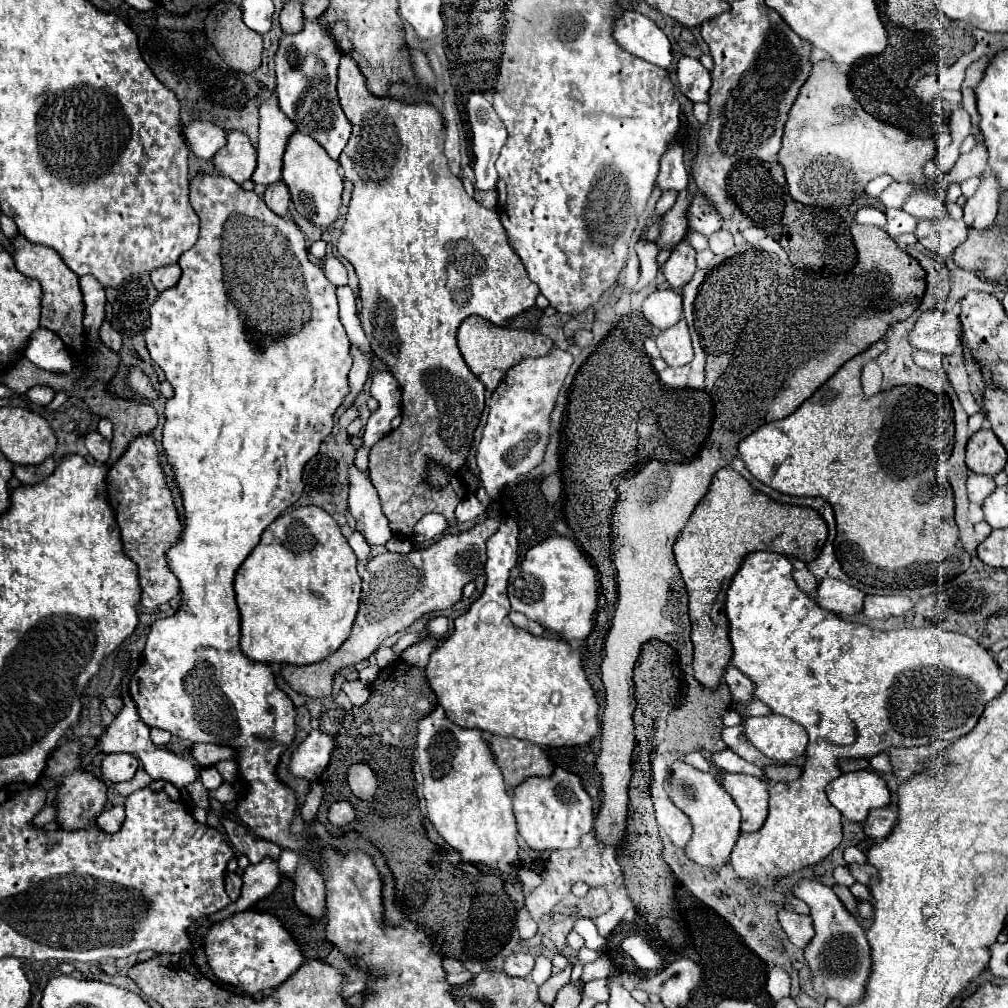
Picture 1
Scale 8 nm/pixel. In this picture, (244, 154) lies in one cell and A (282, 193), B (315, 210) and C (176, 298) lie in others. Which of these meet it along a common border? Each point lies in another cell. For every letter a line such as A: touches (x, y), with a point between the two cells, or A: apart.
A: apart
B: apart
C: touches (230, 179)

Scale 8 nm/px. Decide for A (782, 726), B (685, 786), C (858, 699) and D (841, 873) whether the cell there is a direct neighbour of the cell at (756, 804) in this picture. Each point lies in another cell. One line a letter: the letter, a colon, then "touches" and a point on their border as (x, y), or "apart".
A: apart
B: touches (735, 804)
C: touches (767, 813)
D: apart

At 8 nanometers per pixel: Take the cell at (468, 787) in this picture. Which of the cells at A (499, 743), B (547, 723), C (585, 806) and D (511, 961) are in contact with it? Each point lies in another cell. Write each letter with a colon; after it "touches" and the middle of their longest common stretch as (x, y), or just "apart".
A: touches (497, 766)
B: touches (456, 723)
C: touches (514, 816)
D: apart

